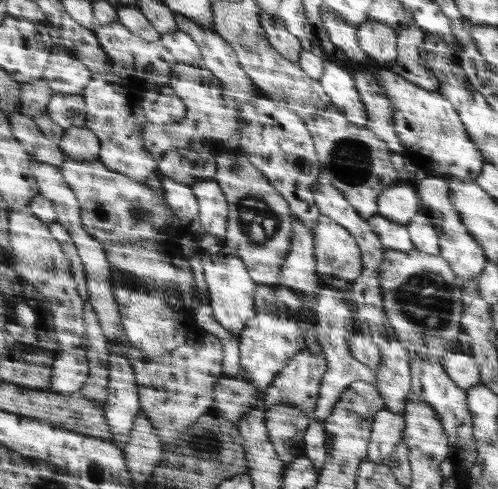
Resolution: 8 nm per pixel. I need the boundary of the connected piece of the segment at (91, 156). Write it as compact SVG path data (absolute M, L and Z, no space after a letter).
M89 126L67 129L60 145L64 146L66 154L70 154L74 159L78 158L86 162L101 160L100 150L103 142L96 131Z

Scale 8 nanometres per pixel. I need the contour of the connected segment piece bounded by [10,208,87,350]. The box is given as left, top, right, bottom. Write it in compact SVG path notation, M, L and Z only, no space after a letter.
M14 210L12 212L12 248L16 254L16 266L26 280L36 282L34 286L46 294L52 304L54 316L56 316L56 328L58 332L58 340L62 344L64 350L68 348L78 348L84 346L84 338L86 338L86 300L80 296L78 292L78 282L74 280L75 272L73 271L73 260L70 260L64 250L62 244L54 238L52 228L42 222L38 216L32 214L32 210Z

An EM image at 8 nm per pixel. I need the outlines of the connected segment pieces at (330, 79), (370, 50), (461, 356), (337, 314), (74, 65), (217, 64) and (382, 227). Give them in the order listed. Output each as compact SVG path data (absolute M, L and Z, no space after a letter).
M328 60L325 61L321 73L319 82L329 96L331 104L344 110L344 114L348 114L348 118L352 118L352 122L356 122L356 126L365 127L367 114L351 73L344 67L333 61L328 62Z
M366 21L356 26L359 47L380 64L389 66L398 59L398 34L397 31L383 22Z
M462 350L444 355L441 364L446 368L451 379L465 391L475 388L482 381L476 360Z
M325 287L319 290L320 296L317 298L315 304L315 333L317 334L316 340L322 348L325 358L327 358L327 372L324 373L322 380L322 388L319 390L318 408L313 412L313 418L321 423L324 423L327 416L331 413L332 408L338 402L339 396L346 387L357 380L363 380L368 384L376 387L378 390L379 384L375 375L375 370L371 369L365 364L359 363L354 357L351 356L350 350L347 346L348 334L355 332L356 321L351 314L351 310L347 305L346 294L343 294L342 289Z
M53 52L50 68L46 70L51 87L55 92L64 92L64 94L84 94L92 76L92 70L82 64L70 52Z
M176 12L175 15L179 28L191 34L201 46L205 65L222 81L228 96L238 102L250 102L259 94L259 88L238 60L239 55L232 43L217 31L200 26L186 14Z
M379 214L372 216L367 222L370 224L372 232L376 234L376 238L380 242L384 242L386 250L392 249L406 252L406 250L414 249L406 225L394 224L394 222L390 222L390 220Z

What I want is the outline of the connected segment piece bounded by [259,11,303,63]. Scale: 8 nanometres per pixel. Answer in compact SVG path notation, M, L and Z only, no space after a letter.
M262 11L259 21L262 23L262 28L266 31L271 45L284 58L296 63L303 49L297 37L290 34L290 31L275 14Z

